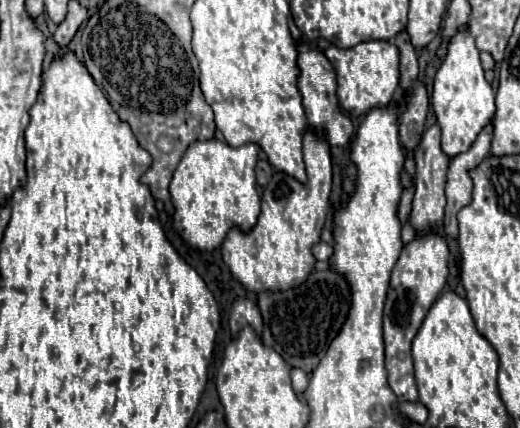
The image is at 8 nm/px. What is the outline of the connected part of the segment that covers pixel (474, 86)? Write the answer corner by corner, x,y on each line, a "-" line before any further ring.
462,26
458,34
450,40
448,54
440,70
436,72
432,108
436,114
436,122
442,130
442,152
448,158
466,152
476,142
484,126
488,126
496,114
494,90
484,78
484,70
478,58
478,48
474,44
474,38
470,38
470,34
466,32
466,26

